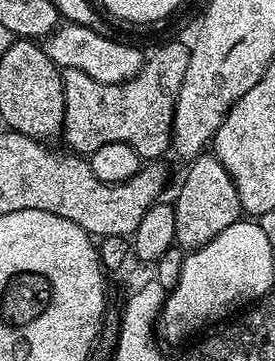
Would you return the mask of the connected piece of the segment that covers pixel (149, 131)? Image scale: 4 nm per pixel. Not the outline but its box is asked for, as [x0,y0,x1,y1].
[61,41,190,159]

